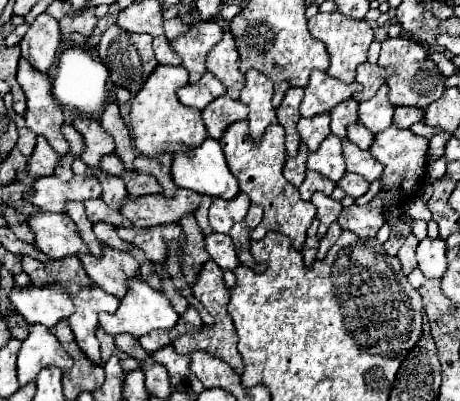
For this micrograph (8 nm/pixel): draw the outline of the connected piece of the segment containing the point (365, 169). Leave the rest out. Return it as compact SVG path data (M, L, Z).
M348 139L342 141L342 149L344 149L344 157L346 157L346 165L350 173L358 173L362 175L366 181L374 181L382 175L384 165L380 161L376 161L370 151L360 149L358 145L350 143Z

